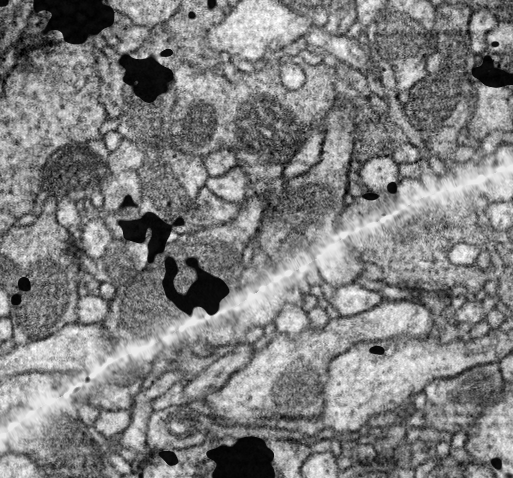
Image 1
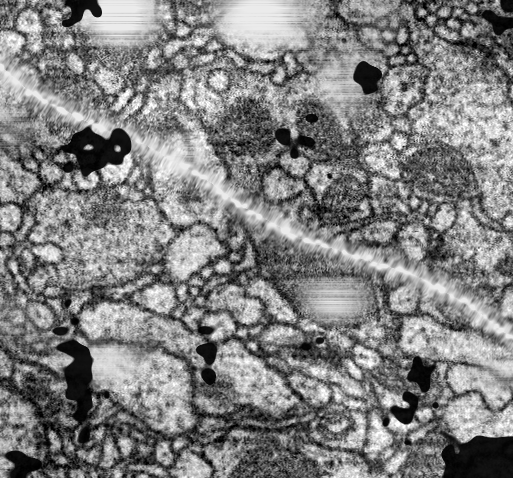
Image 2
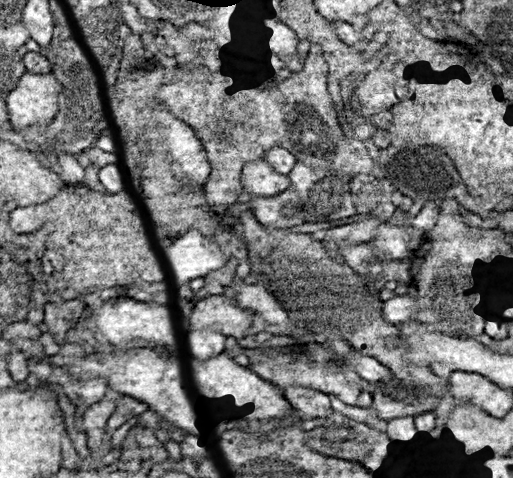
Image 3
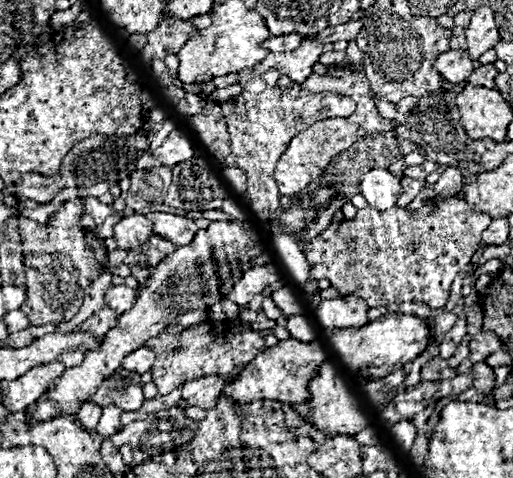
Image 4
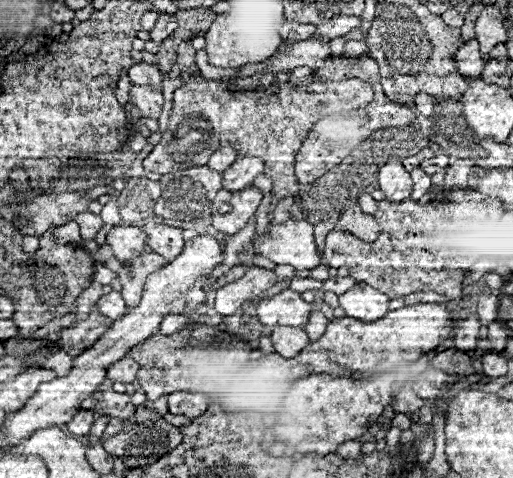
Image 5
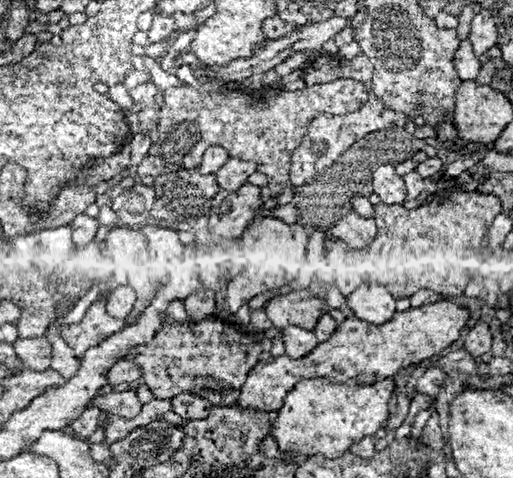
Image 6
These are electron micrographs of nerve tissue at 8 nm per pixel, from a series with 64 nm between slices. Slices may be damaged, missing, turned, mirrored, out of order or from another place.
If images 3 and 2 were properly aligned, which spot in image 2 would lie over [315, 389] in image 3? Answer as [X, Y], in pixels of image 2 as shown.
[319, 380]

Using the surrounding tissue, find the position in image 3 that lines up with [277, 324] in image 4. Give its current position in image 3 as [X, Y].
[233, 344]

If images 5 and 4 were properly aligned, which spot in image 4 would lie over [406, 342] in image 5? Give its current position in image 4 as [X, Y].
[388, 354]

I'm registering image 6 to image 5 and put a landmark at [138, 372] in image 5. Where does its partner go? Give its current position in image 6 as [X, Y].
[144, 372]

